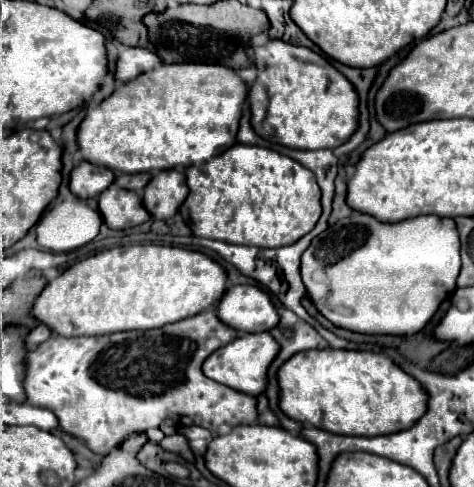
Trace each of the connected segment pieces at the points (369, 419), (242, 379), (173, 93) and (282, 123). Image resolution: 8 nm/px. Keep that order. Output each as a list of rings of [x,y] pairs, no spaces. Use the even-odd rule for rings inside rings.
[[[304,350],[286,360],[278,370],[280,410],[302,424],[312,424],[320,430],[342,434],[342,436],[374,436],[390,434],[390,430],[406,430],[426,412],[426,394],[414,378],[402,372],[386,354],[374,354],[368,350]]]
[[[270,332],[242,334],[242,336],[234,338],[230,344],[212,352],[206,358],[202,370],[208,378],[212,378],[216,382],[222,382],[234,390],[242,390],[246,394],[258,396],[266,388],[266,370],[268,370],[270,362],[276,358],[276,354],[278,354],[278,342],[270,336]]]
[[[204,63],[158,64],[154,70],[116,88],[94,110],[90,110],[78,126],[76,142],[86,162],[126,174],[202,164],[236,144],[244,100],[246,84],[232,68]]]
[[[268,40],[262,46],[252,44],[252,62],[258,72],[256,80],[248,90],[250,104],[250,124],[258,134],[258,126],[262,128],[262,136],[270,142],[278,142],[296,150],[320,150],[320,148],[336,148],[344,144],[354,130],[358,128],[358,96],[354,86],[320,54],[308,50],[306,46],[294,46],[284,40]]]

